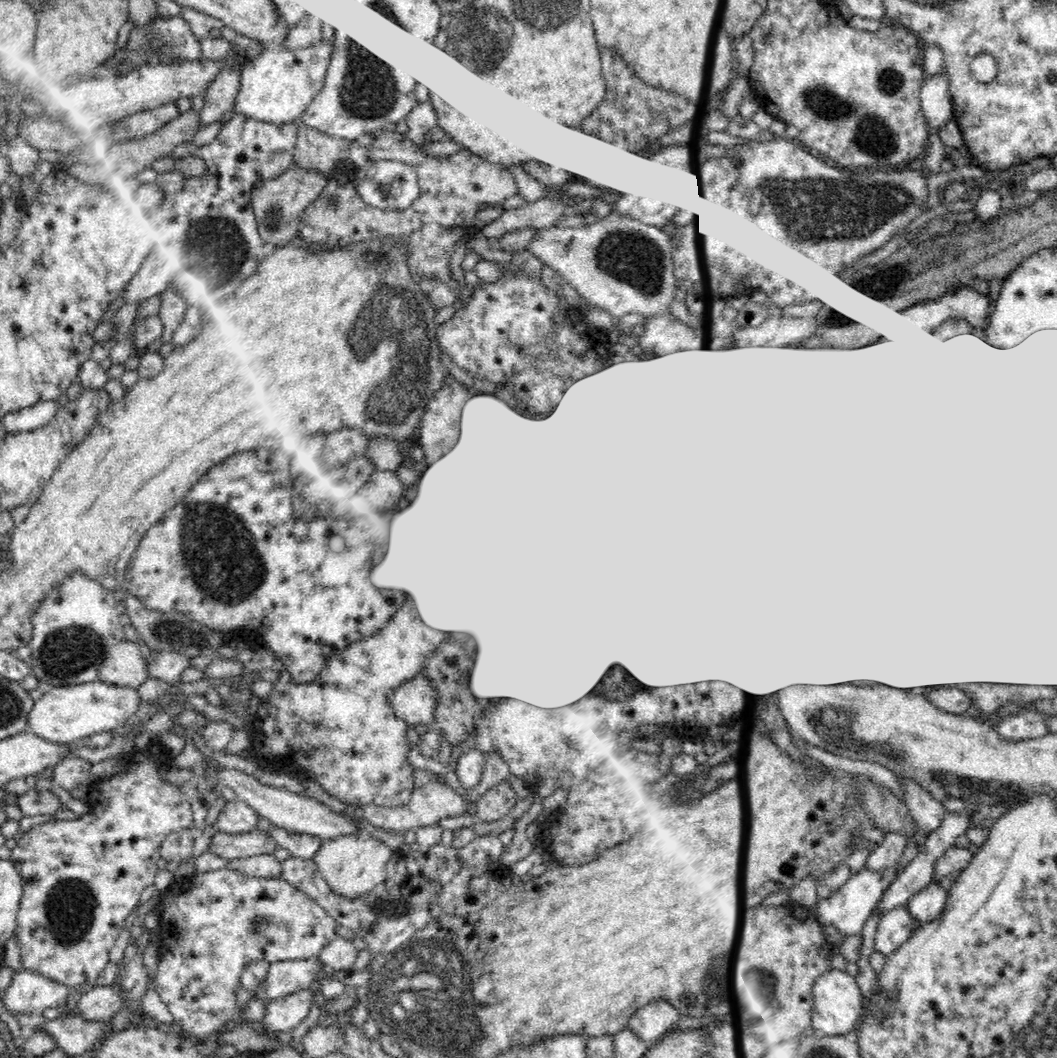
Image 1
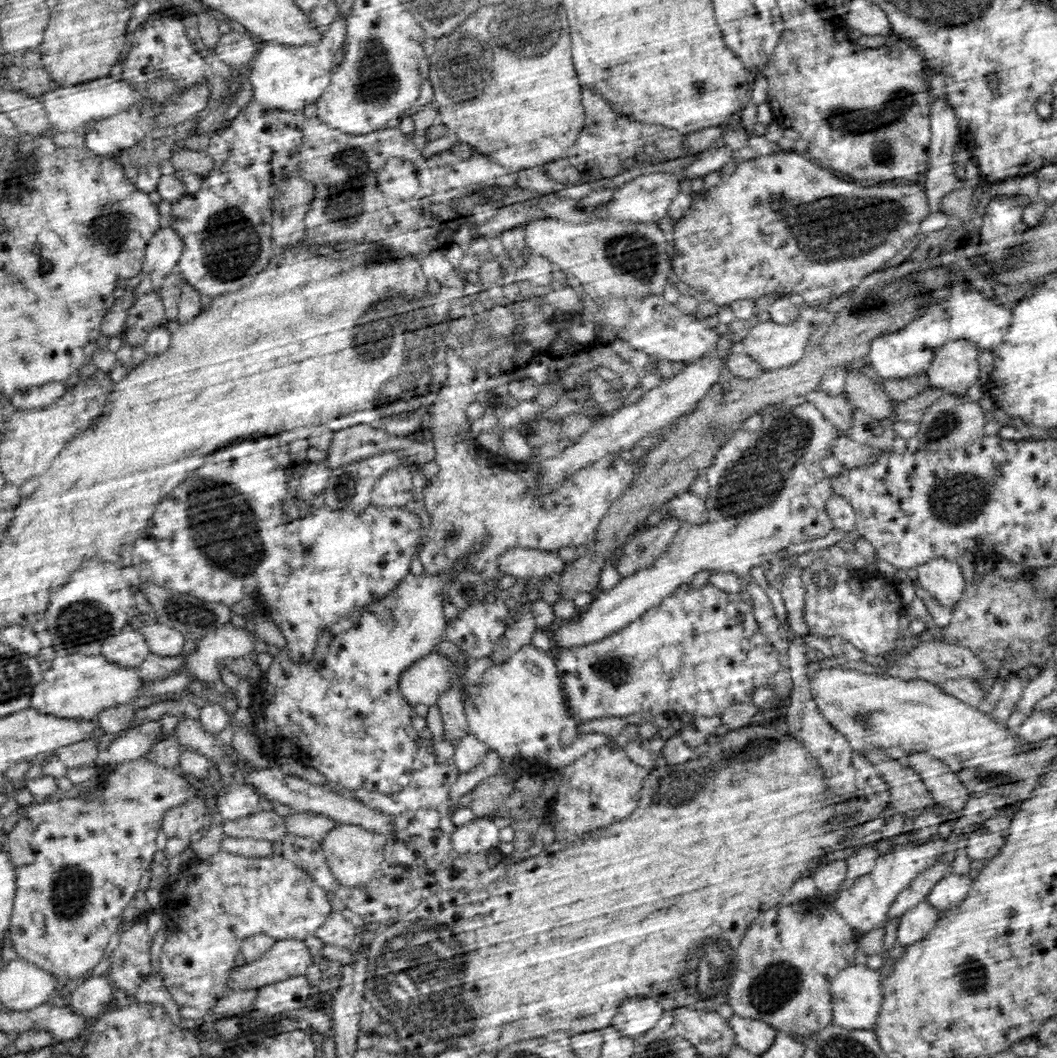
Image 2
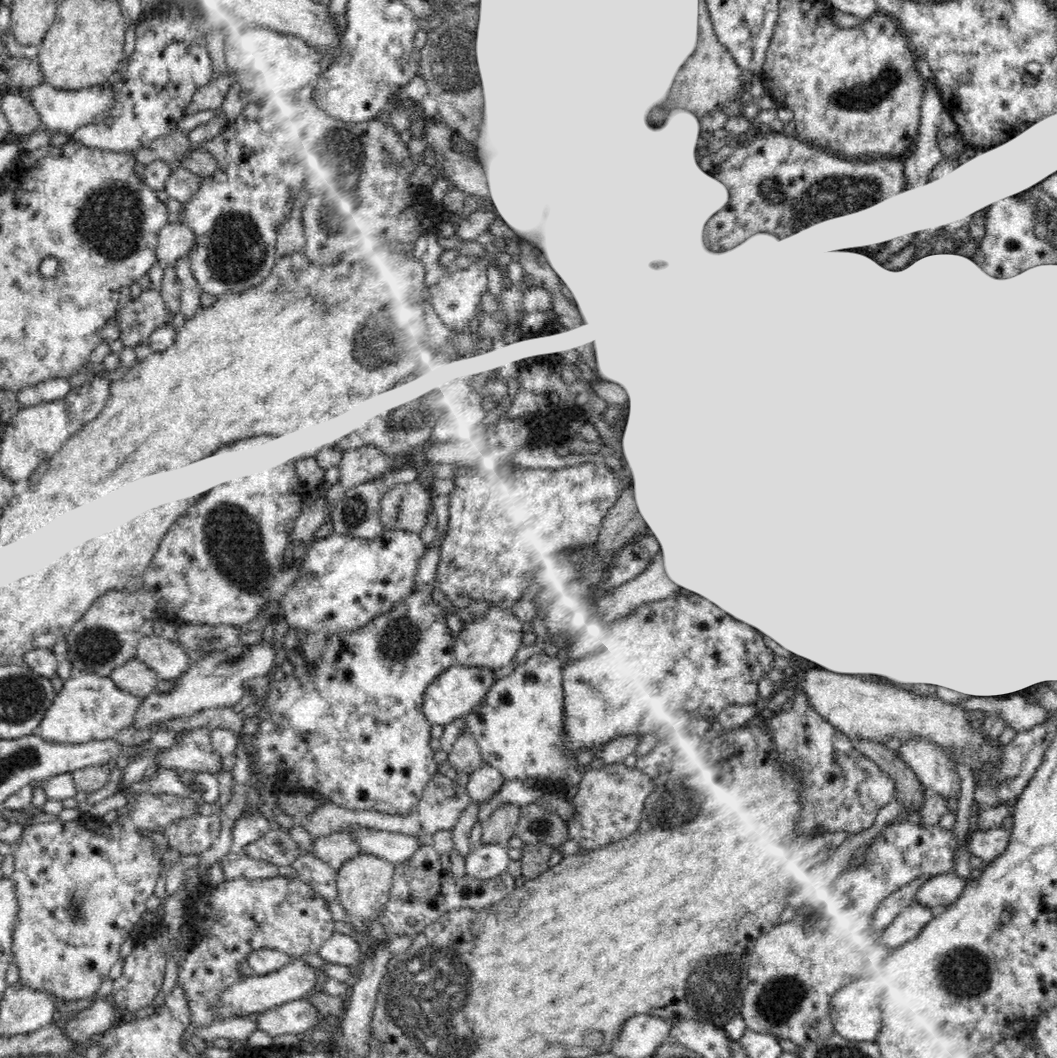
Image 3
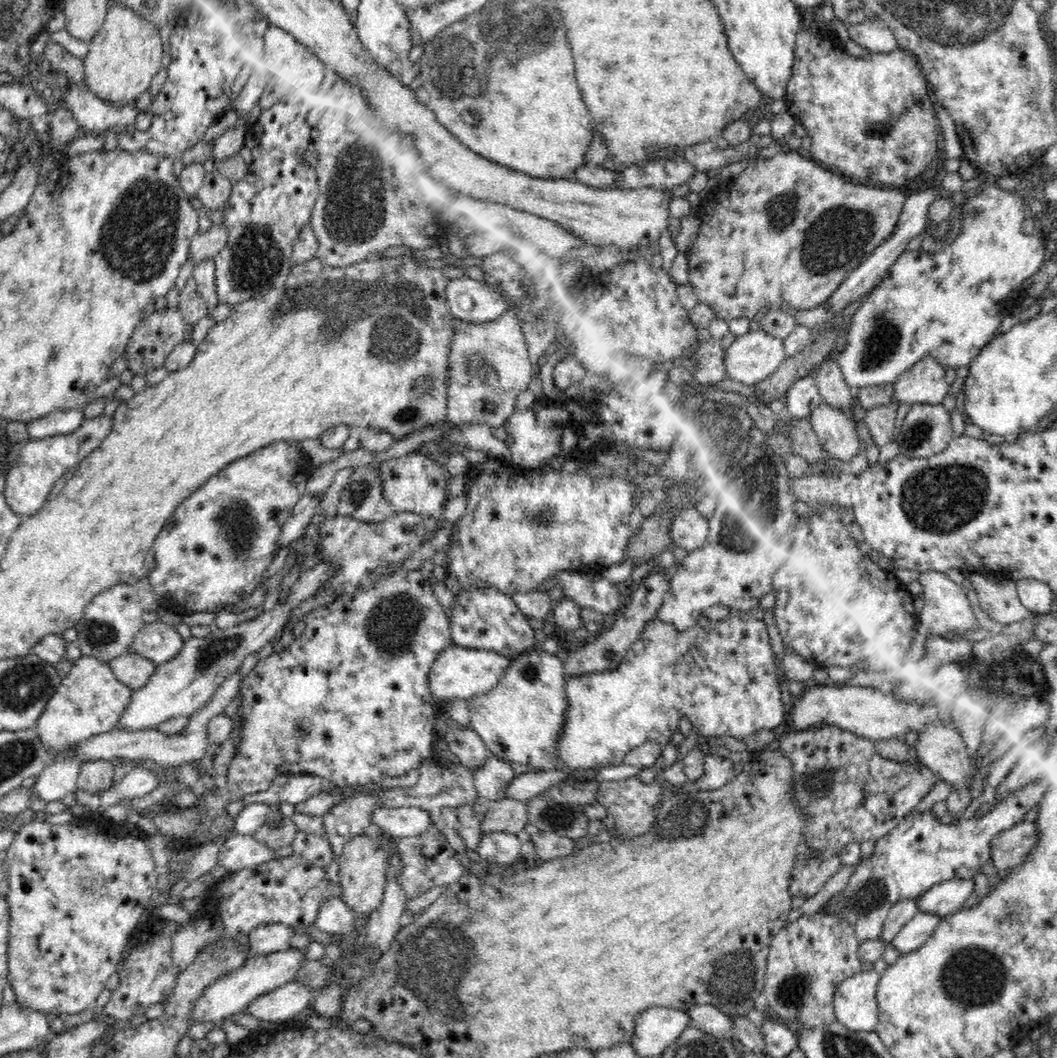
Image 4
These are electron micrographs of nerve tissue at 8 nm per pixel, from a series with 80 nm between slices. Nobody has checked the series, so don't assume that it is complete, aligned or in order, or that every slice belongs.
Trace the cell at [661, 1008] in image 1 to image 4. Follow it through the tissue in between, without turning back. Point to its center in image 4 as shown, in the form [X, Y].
[659, 1028]

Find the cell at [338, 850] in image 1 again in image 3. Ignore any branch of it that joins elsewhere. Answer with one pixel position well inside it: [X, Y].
[365, 882]

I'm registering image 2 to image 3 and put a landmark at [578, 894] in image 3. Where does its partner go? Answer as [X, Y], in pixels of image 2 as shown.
[568, 876]

